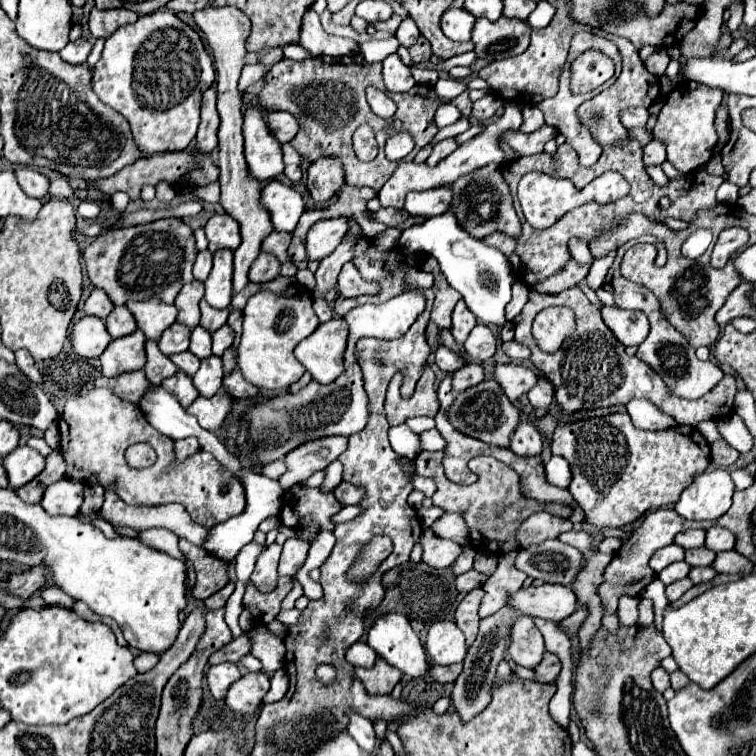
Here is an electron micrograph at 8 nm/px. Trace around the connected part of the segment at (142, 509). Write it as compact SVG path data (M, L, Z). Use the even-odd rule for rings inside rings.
M106 489L106 501L104 501L104 507L100 509L100 517L106 519L108 523L116 525L116 527L130 527L134 531L146 531L146 529L152 529L152 527L164 527L164 529L170 529L172 533L176 533L178 537L184 537L188 539L190 543L194 545L200 545L204 543L204 537L208 533L208 527L202 527L194 521L190 521L184 505L178 505L178 503L168 503L168 505L156 505L156 507L150 507L150 505L126 505L112 489Z

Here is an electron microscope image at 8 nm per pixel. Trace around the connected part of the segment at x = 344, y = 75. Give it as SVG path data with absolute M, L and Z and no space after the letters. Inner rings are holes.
M322 55L322 57L306 59L302 63L300 61L292 61L292 59L282 59L268 73L266 87L260 93L260 105L266 111L288 111L288 113L292 113L300 121L300 131L298 131L298 135L290 143L300 153L302 159L306 159L306 161L318 161L318 159L332 157L332 159L336 159L336 161L342 163L346 185L372 187L372 189L380 191L382 185L396 171L396 165L400 165L400 161L390 161L384 155L384 143L388 139L388 135L382 133L384 119L376 117L376 113L372 113L372 109L370 109L370 105L366 101L366 87L378 87L378 89L384 91L384 81L382 81L380 69L382 69L380 63L366 63L366 59L362 55L348 55L348 57L326 57L326 55ZM360 125L370 125L376 131L376 141L378 141L380 151L378 151L376 159L372 159L372 161L360 161L356 157L354 149L352 149L352 133Z

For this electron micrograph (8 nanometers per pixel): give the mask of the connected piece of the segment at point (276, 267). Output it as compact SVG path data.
M260 253L256 257L256 261L252 263L250 267L250 281L254 283L268 283L272 279L276 279L280 275L280 263L274 255L268 255L268 253Z

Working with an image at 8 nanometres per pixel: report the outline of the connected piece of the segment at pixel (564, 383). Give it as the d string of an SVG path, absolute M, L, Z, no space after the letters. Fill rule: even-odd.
M580 287L566 289L558 295L530 291L528 303L520 311L520 315L514 319L514 341L526 345L532 351L530 361L550 377L550 381L556 389L556 399L566 413L574 413L580 409L608 407L608 405L624 405L634 397L652 401L658 409L662 409L664 413L674 417L676 423L684 423L684 425L692 425L692 427L704 419L724 417L726 409L728 409L728 415L734 413L734 395L736 395L734 377L726 375L708 395L704 395L702 399L696 399L696 401L672 395L666 389L660 375L652 367L644 365L644 361L640 361L638 357L628 357L624 353L624 345L610 333L610 329L604 325L604 321L600 317L600 309L588 301L588 297L584 295L584 291ZM552 305L568 305L574 309L576 333L564 341L560 351L548 355L548 353L542 353L538 349L538 345L534 343L530 327L532 327L532 319L536 317L536 313L542 311L544 307L552 307Z

